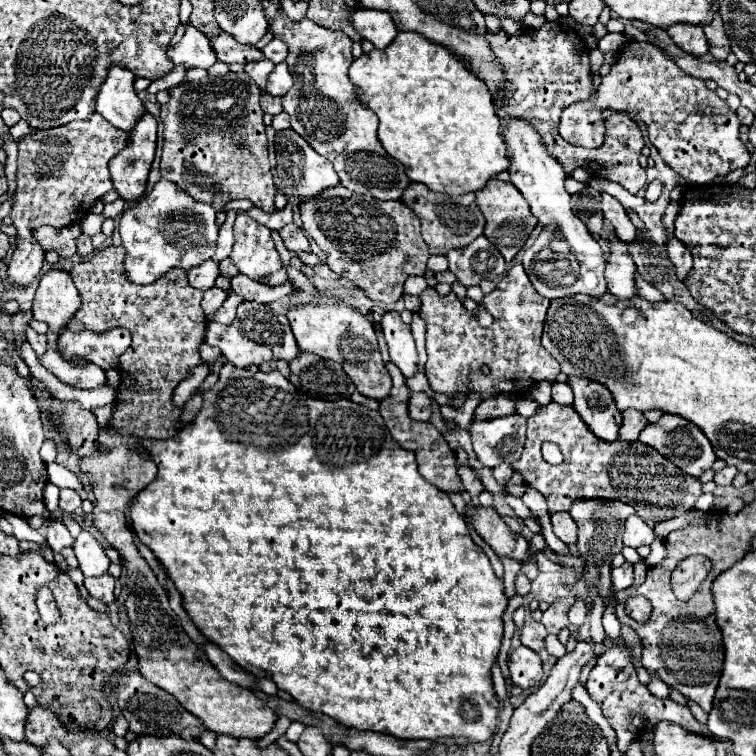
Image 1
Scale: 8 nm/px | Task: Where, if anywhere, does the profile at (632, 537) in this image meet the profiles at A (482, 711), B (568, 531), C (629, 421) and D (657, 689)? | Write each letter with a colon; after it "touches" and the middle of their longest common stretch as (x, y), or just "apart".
A: apart
B: apart
C: apart
D: apart

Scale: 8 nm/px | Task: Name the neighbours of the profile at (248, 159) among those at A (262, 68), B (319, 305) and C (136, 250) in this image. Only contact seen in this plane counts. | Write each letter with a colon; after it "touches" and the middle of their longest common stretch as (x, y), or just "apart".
A: touches (254, 81)
B: apart
C: touches (189, 194)

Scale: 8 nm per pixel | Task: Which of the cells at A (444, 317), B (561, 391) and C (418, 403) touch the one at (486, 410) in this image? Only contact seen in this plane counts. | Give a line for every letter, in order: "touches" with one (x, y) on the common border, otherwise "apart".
A: touches (499, 394)
B: apart
C: apart

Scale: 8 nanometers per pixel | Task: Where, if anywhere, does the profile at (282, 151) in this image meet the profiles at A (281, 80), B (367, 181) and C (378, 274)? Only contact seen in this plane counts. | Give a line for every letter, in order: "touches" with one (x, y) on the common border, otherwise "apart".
A: apart
B: touches (317, 152)
C: touches (318, 194)

